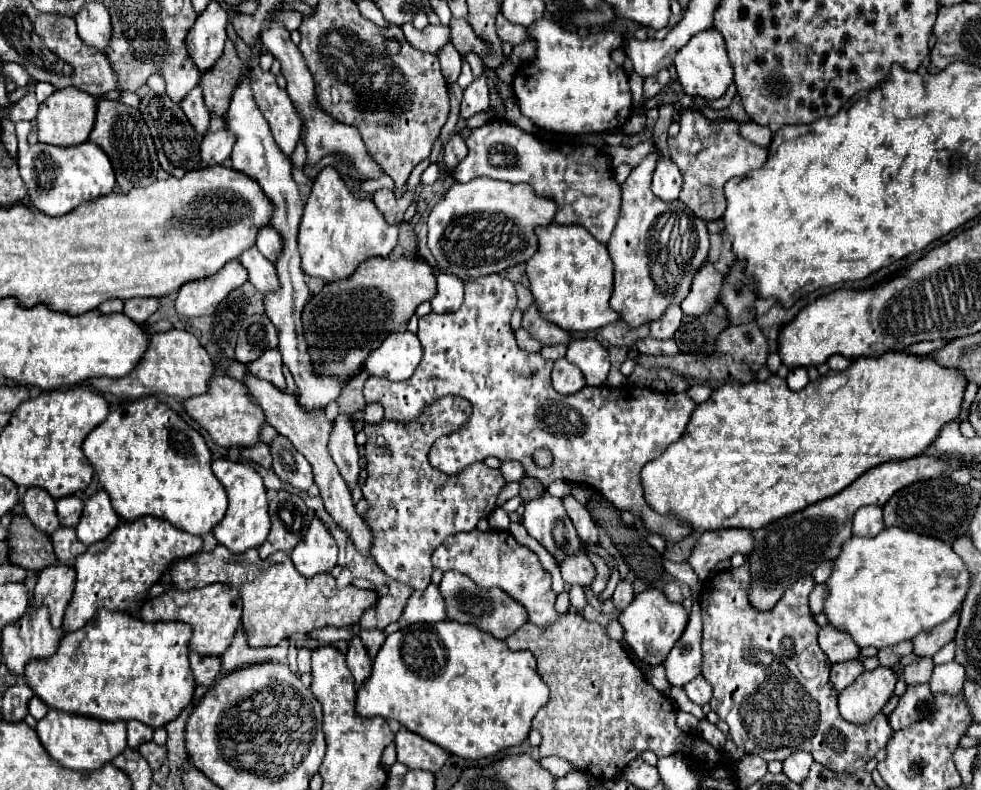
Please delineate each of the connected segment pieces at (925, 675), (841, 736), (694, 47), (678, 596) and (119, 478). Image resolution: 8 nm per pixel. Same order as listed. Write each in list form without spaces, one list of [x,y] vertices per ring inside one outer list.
[[[920,658],[918,662],[904,666],[902,678],[904,678],[906,686],[914,686],[914,684],[928,682],[930,680],[930,674],[932,674],[932,668],[934,668],[932,658]]]
[[[742,564],[740,568],[730,568],[716,572],[704,580],[700,594],[702,606],[702,676],[712,684],[714,696],[710,708],[730,726],[732,740],[744,748],[748,754],[756,754],[766,762],[786,760],[794,750],[804,750],[814,756],[814,760],[834,772],[856,772],[864,768],[868,760],[876,756],[878,750],[886,748],[894,730],[888,722],[888,716],[878,714],[874,722],[868,724],[850,724],[846,722],[836,704],[836,694],[830,690],[830,660],[818,646],[820,626],[814,620],[814,614],[808,606],[808,596],[814,590],[816,582],[812,576],[804,576],[794,582],[784,596],[776,602],[772,610],[760,612],[750,604],[748,590],[752,584],[750,566]]]
[[[706,30],[702,34],[694,34],[686,46],[682,46],[676,54],[676,74],[684,92],[690,96],[702,96],[708,100],[720,98],[734,80],[734,68],[726,54],[724,38],[718,30]]]
[[[668,582],[668,584],[664,586],[664,594],[666,594],[666,598],[668,598],[670,602],[676,602],[676,604],[682,604],[682,600],[684,600],[682,588],[680,588],[676,582]]]
[[[156,396],[122,402],[116,410],[108,414],[108,418],[98,428],[94,428],[94,432],[88,434],[82,450],[90,460],[94,472],[98,474],[102,488],[110,494],[114,510],[122,518],[154,516],[168,520],[170,524],[194,536],[204,536],[224,518],[226,492],[222,490],[218,478],[212,474],[212,454],[204,438],[198,430],[190,428],[178,412],[174,412],[168,404],[160,402]]]

